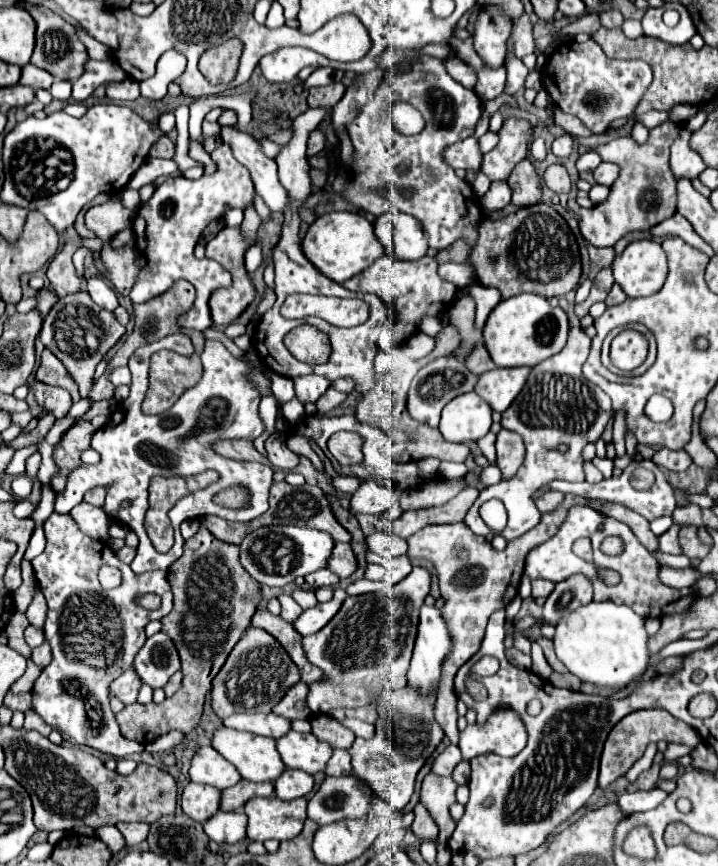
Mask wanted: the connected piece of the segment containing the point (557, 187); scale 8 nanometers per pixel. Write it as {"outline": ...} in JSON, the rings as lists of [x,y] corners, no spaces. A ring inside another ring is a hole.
{"outline":[[[558,163],[556,165],[550,165],[546,169],[546,173],[544,173],[544,181],[558,195],[570,191],[570,177],[568,177],[564,165],[558,165]]]}

